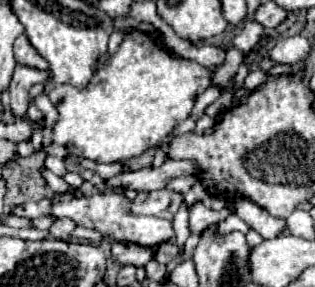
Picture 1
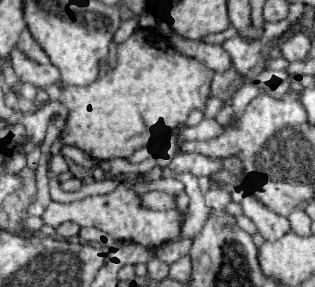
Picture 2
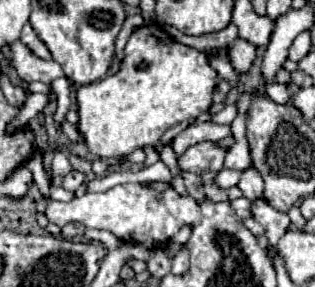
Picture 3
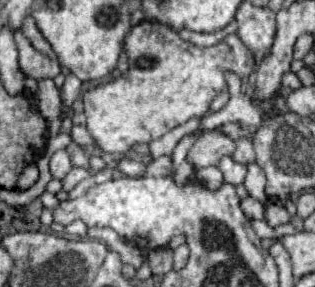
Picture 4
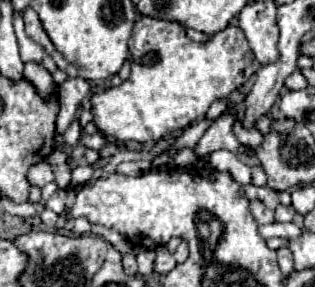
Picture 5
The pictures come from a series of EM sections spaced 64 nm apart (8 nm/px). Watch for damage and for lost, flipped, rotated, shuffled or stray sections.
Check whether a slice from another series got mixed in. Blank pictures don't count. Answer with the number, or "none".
none

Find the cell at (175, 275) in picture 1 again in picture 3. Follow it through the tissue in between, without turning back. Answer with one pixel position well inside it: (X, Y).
(180, 263)

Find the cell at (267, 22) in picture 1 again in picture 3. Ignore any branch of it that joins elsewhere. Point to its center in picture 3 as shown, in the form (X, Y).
(280, 2)

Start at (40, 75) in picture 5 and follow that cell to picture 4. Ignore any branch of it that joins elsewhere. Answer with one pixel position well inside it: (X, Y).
(47, 91)

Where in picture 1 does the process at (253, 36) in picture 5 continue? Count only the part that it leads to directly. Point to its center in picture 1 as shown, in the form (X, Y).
(234, 3)

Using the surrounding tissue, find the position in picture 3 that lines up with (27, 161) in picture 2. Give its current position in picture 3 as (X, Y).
(27, 161)

